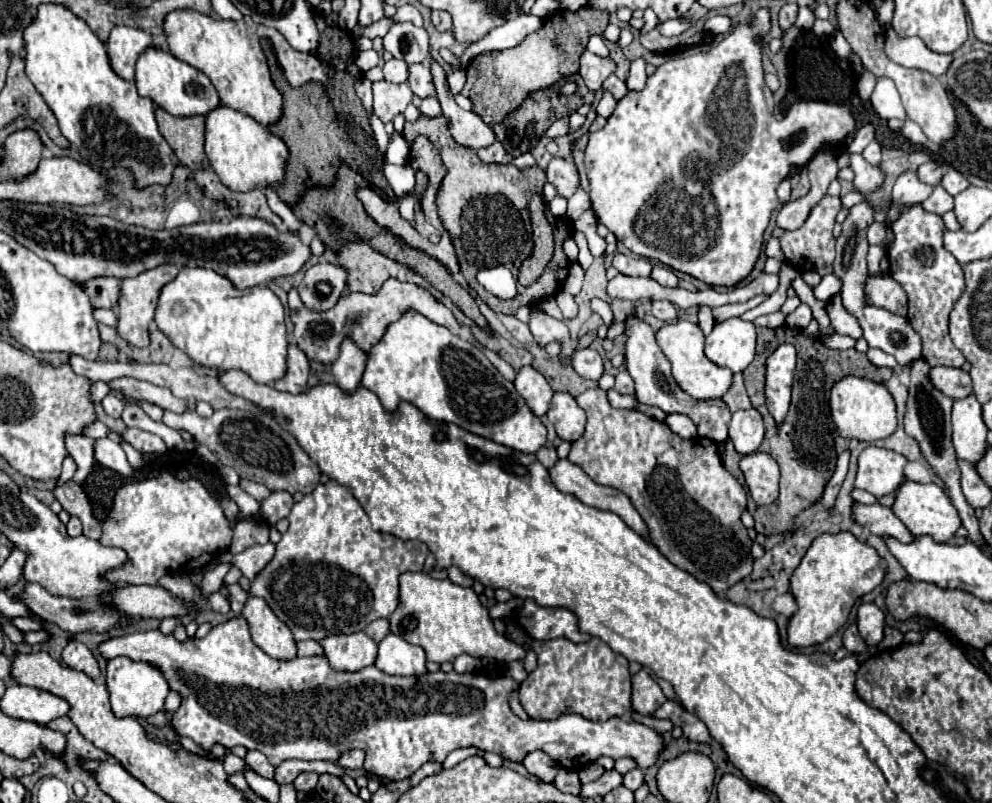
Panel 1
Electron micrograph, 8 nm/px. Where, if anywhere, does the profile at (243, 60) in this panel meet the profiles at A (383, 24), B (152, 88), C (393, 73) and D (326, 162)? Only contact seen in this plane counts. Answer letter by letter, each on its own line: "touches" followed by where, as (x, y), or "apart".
A: apart
B: touches (198, 70)
C: apart
D: touches (281, 99)

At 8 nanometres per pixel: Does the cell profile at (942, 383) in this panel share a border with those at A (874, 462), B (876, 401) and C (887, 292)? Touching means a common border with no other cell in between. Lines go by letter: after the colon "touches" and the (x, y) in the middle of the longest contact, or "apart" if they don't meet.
A: apart
B: apart
C: apart

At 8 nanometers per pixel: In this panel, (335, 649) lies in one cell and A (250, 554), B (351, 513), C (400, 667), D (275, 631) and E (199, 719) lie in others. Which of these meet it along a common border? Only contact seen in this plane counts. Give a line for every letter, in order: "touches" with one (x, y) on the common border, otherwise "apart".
A: apart
B: touches (341, 632)
C: touches (376, 653)
D: apart
E: touches (344, 670)

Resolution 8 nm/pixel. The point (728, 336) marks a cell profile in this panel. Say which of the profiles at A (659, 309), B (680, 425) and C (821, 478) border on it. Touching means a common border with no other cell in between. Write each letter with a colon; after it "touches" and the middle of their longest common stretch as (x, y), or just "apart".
A: apart
B: apart
C: touches (756, 334)

